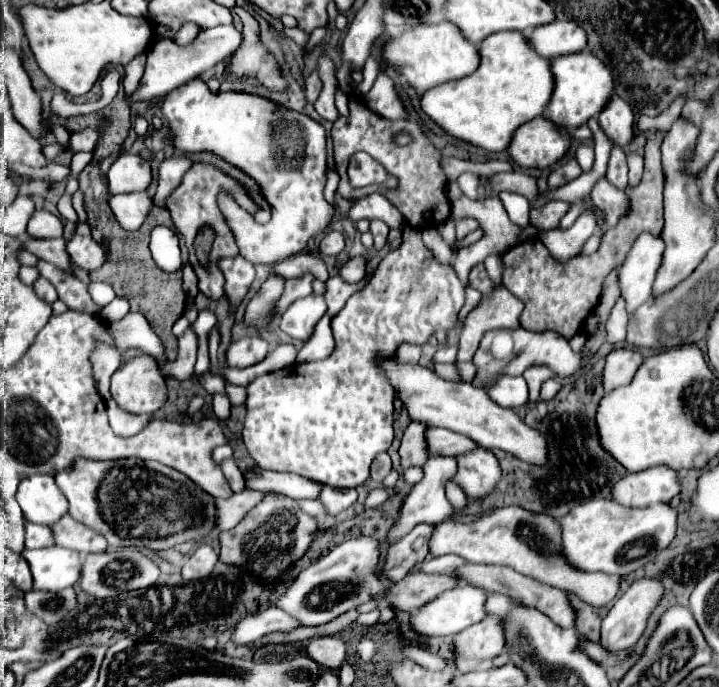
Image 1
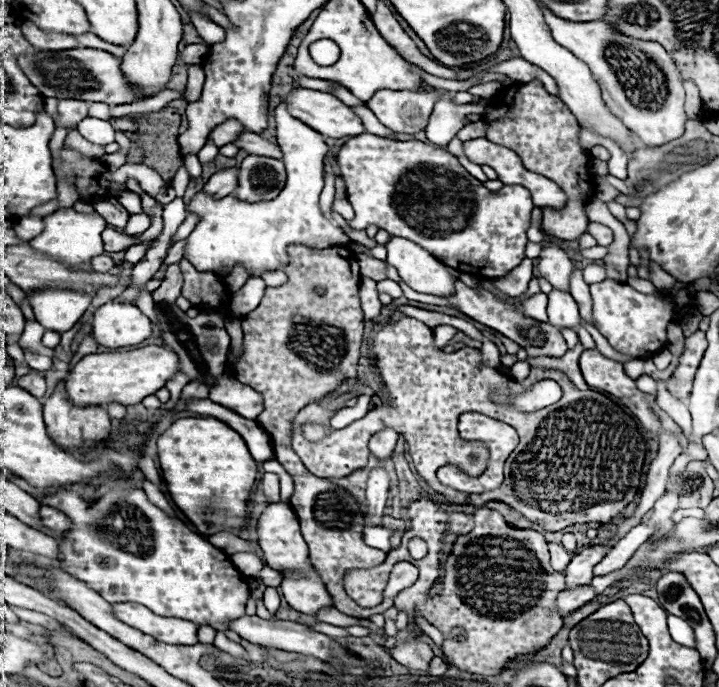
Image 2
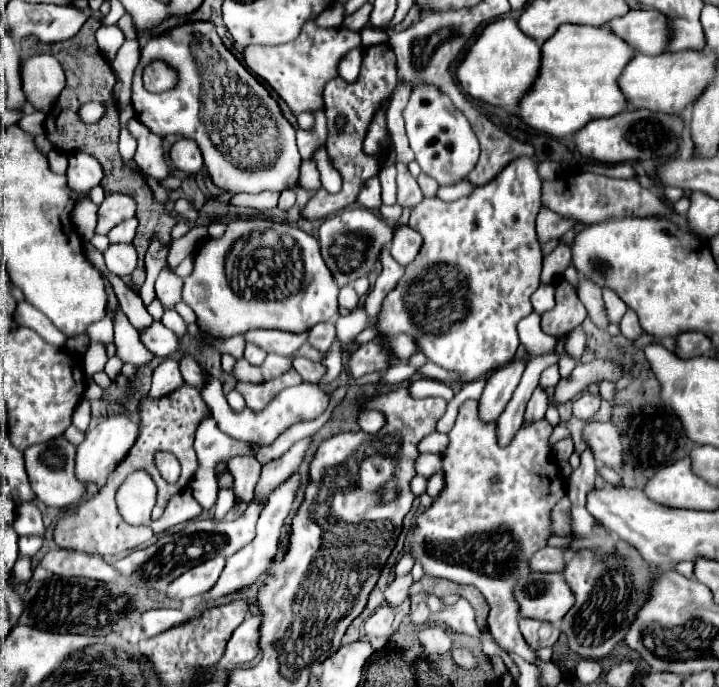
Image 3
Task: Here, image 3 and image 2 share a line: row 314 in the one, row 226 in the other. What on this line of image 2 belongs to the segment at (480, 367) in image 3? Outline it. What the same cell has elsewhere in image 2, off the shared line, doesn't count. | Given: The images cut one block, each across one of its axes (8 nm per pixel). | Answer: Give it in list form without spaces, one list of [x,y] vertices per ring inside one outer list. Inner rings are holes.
[[[368,132],[342,144],[336,158],[340,176],[346,182],[348,200],[356,210],[354,220],[348,222],[350,230],[366,230],[366,226],[374,224],[392,236],[408,238],[420,244],[458,272],[468,270],[472,274],[480,274],[482,278],[504,276],[516,268],[520,260],[524,260],[524,248],[528,242],[526,216],[534,208],[530,192],[524,186],[504,186],[498,192],[492,192],[484,188],[480,180],[470,176],[460,166],[458,158],[446,150],[428,146],[420,140],[396,142]]]

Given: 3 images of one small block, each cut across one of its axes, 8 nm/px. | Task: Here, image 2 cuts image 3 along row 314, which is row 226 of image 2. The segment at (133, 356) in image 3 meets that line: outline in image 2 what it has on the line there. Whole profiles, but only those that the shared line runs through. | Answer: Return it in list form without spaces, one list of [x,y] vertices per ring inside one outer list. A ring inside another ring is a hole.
[[[104,198],[102,202],[96,202],[94,208],[114,228],[120,228],[122,230],[128,224],[130,214],[128,214],[128,210],[122,204],[118,204],[116,198]]]

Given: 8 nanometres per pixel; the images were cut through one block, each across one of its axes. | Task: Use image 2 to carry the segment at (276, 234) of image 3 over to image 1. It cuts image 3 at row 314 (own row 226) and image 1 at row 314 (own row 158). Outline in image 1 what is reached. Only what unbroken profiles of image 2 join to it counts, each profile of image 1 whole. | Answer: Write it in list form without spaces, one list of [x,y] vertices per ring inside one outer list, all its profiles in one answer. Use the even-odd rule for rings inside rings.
[[[322,296],[300,298],[300,302],[294,302],[284,312],[280,328],[292,338],[306,340],[308,336],[312,336],[312,330],[316,322],[324,316],[324,312],[326,312],[326,302]]]

